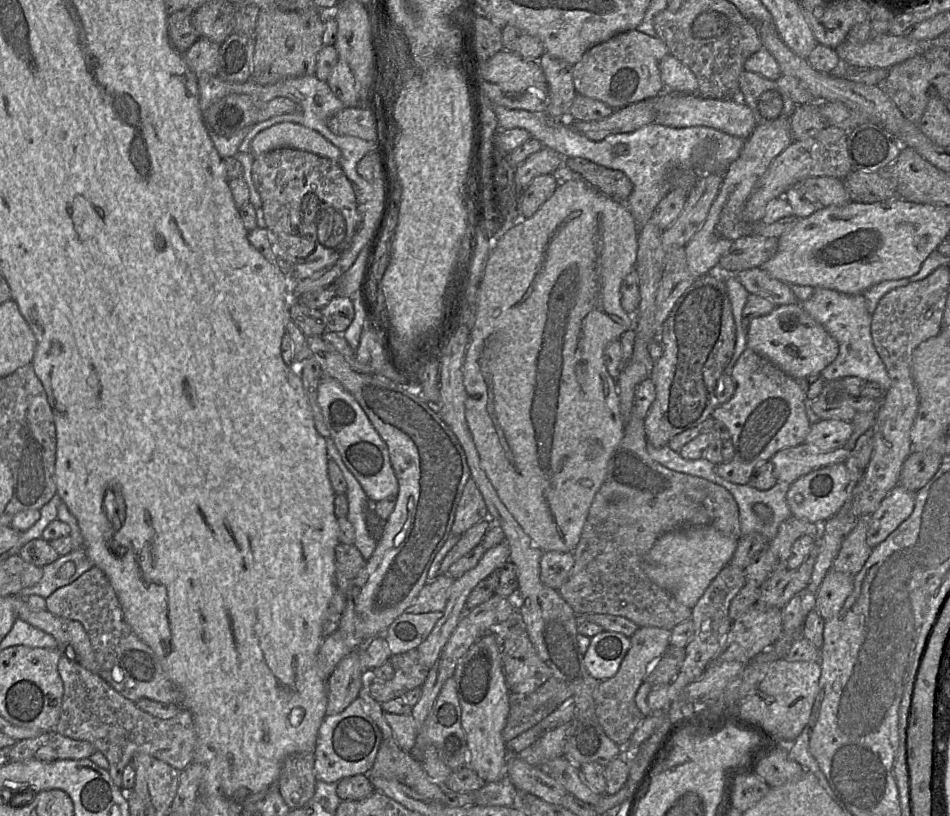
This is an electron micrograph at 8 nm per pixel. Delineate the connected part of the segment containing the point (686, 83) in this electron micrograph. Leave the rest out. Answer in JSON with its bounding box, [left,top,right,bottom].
[660,54,698,94]

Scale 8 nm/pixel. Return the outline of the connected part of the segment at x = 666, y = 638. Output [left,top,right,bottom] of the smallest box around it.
[595,626,671,746]

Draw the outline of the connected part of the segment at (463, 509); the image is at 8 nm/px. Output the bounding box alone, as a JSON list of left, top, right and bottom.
[451,477,487,535]

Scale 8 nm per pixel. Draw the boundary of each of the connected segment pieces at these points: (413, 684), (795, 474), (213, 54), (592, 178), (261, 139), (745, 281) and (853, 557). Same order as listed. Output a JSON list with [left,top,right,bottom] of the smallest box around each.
[[367,648,429,703],[770,443,851,485],[183,37,219,78],[564,157,633,204],[251,122,341,162],[733,267,799,306],[832,517,873,576]]

